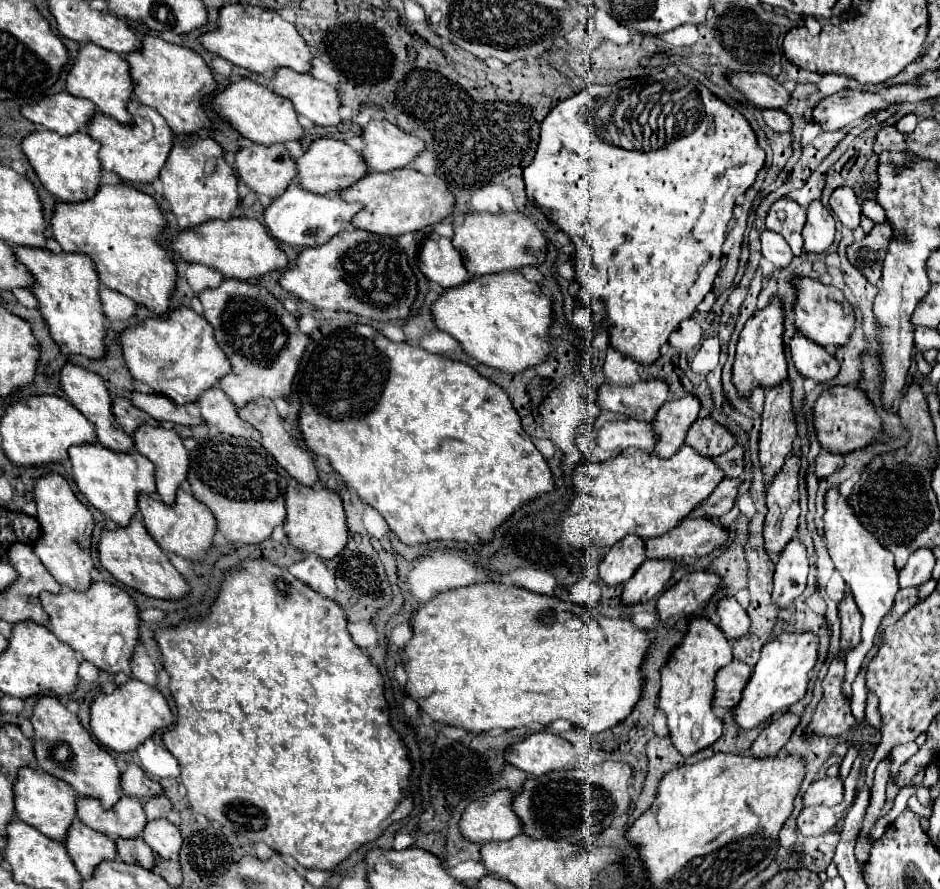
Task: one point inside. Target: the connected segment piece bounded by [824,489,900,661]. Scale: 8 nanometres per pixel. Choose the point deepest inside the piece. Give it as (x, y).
(868, 569)

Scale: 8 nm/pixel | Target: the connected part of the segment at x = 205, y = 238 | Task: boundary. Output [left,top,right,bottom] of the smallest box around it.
[170,217,288,281]

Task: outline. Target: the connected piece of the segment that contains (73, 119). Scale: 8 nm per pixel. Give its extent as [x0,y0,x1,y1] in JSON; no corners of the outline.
[22,91,98,137]

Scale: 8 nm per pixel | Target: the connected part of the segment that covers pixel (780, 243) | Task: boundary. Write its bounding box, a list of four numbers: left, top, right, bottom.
[760,231,794,269]

